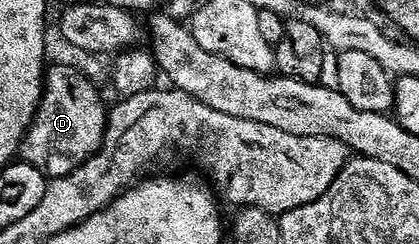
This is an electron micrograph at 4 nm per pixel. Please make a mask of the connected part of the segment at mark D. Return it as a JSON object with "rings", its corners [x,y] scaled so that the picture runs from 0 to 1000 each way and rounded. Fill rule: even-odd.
{"rings":[[[126,266],[110,287],[103,398],[84,455],[84,496],[43,619],[53,672],[88,684],[115,734],[165,717],[234,627],[246,594],[260,459],[258,418],[246,418],[234,357],[193,287],[169,266]]]}

